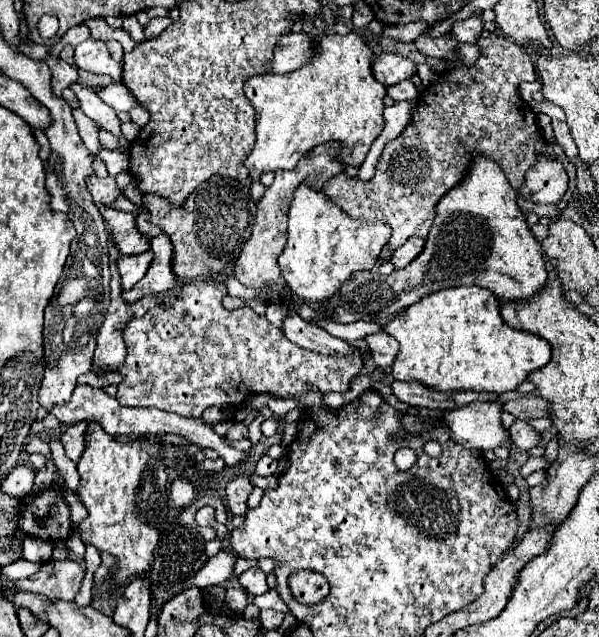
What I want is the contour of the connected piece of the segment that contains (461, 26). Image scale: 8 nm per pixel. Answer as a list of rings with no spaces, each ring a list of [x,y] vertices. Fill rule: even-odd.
[[[486,9],[482,15],[472,15],[464,21],[456,21],[452,25],[452,33],[456,35],[458,41],[462,43],[476,43],[480,33],[484,31],[484,21],[494,21],[495,13],[492,9]]]

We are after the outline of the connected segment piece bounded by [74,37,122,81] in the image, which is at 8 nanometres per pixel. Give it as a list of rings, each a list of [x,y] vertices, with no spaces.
[[[86,39],[84,43],[80,43],[74,51],[74,63],[80,69],[92,71],[92,73],[106,73],[112,75],[114,81],[120,81],[122,77],[122,63],[116,63],[110,59],[110,53],[104,45],[104,41],[96,41],[96,39]]]

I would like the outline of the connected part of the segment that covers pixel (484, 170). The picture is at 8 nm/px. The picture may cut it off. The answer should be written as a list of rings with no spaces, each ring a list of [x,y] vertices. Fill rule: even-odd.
[[[472,153],[472,161],[466,169],[466,175],[462,181],[456,183],[436,205],[436,217],[432,223],[432,229],[428,233],[426,245],[422,253],[404,269],[396,269],[390,275],[382,275],[378,269],[372,269],[368,273],[354,273],[336,293],[336,297],[330,297],[322,303],[322,309],[318,315],[328,321],[336,323],[354,323],[354,321],[376,321],[380,315],[380,321],[392,319],[402,309],[414,305],[422,297],[436,293],[444,287],[460,287],[460,285],[478,285],[490,289],[500,301],[524,301],[532,297],[538,289],[546,285],[548,269],[544,263],[544,251],[542,245],[532,235],[526,215],[520,213],[520,207],[516,203],[516,191],[510,187],[504,171],[482,153]]]

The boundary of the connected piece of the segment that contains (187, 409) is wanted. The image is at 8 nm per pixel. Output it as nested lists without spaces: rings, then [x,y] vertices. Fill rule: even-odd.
[[[190,281],[180,287],[176,295],[176,303],[156,305],[144,317],[136,317],[128,323],[128,327],[124,329],[128,355],[122,369],[118,369],[118,373],[124,375],[124,381],[118,385],[118,395],[116,395],[120,405],[156,407],[184,417],[200,417],[202,411],[210,405],[216,405],[220,409],[236,407],[252,391],[272,393],[284,399],[284,397],[300,395],[302,387],[308,383],[316,385],[322,393],[328,391],[346,393],[350,389],[350,381],[362,369],[360,351],[356,351],[346,359],[338,359],[338,357],[312,353],[308,349],[300,349],[298,345],[292,345],[282,331],[270,325],[266,317],[258,317],[250,307],[226,311],[222,307],[224,295],[226,295],[226,287],[222,283]]]

